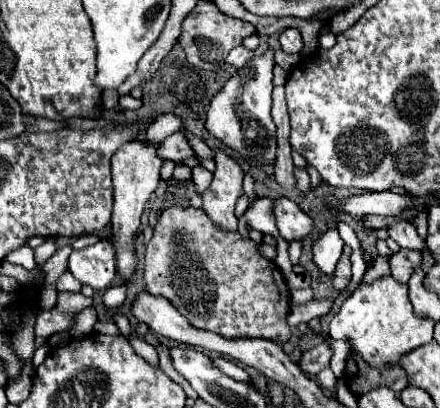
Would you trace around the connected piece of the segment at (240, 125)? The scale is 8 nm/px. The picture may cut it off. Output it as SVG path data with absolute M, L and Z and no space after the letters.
M267 48L263 54L255 54L239 76L227 80L223 90L215 94L207 112L207 130L219 138L229 148L237 150L239 158L245 158L249 164L269 164L275 160L275 124L271 120L271 78L275 66L275 50Z

